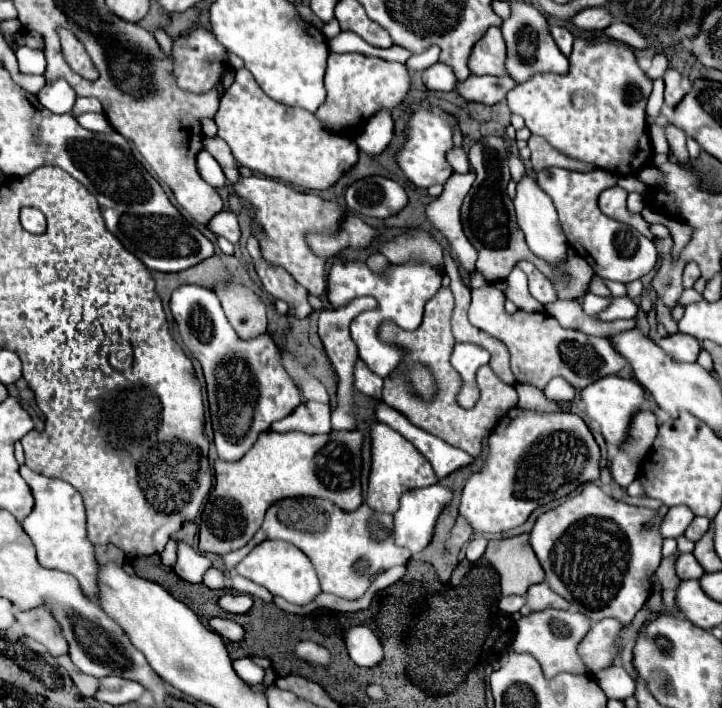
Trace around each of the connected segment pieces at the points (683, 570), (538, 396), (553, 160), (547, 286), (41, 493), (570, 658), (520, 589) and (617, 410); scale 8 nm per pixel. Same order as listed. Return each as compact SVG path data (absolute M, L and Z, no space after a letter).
M679 554L677 558L677 576L681 580L691 580L691 578L701 578L705 574L703 566L697 562L693 554Z
M517 384L515 386L519 392L519 408L525 410L541 410L541 412L559 412L559 404L551 402L549 398L545 398L543 390L529 386L529 384Z
M531 136L529 138L529 148L531 148L531 162L533 162L533 170L541 170L541 168L551 168L555 164L567 164L569 170L583 170L583 168L593 168L595 164L585 164L581 160L569 158L563 152L555 150L545 138L541 136Z
M519 262L519 268L527 272L529 292L535 300L539 300L541 304L549 304L549 302L553 302L553 298L557 298L557 290L555 290L553 282L547 276L543 276L531 262Z
M20 466L19 473L29 484L35 498L33 512L21 522L21 526L27 530L27 536L31 538L37 550L39 564L45 568L55 568L75 576L79 580L83 594L97 600L99 562L95 558L95 546L87 538L87 516L85 516L85 504L81 494L69 482L41 476L29 470L27 466Z
M555 608L533 612L529 616L523 616L517 622L517 636L513 642L513 650L531 654L541 664L545 678L549 678L549 680L561 672L589 674L585 662L577 654L577 646L585 638L585 634L589 632L589 628L591 628L591 620L581 612L555 610Z
M529 534L491 540L485 550L485 560L499 572L503 596L523 596L529 586L545 580L545 572L529 546Z
M605 376L597 382L589 384L581 390L581 400L585 402L585 414L601 424L601 432L609 444L621 446L627 440L627 432L631 426L631 418L637 410L645 404L645 390L643 386L633 378L621 378L621 376Z

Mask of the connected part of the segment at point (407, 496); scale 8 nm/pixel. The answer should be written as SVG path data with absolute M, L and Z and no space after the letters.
M433 484L427 488L415 488L405 492L401 496L401 508L395 512L395 542L399 546L409 548L413 554L427 548L427 544L433 538L437 518L445 510L445 506L451 504L451 500L453 500L453 490L443 484Z

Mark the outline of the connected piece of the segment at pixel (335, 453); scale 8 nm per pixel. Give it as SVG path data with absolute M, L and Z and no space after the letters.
M361 430L349 432L329 432L329 434L301 434L301 432L263 432L253 448L237 462L215 460L215 488L209 494L209 502L201 514L201 534L199 534L199 550L203 554L215 552L219 556L227 554L229 550L237 550L245 546L255 532L261 528L263 516L267 508L279 500L289 496L317 496L317 498L331 498L333 504L341 506L343 510L357 510L363 504L363 490L361 490L361 448L363 448L365 434Z

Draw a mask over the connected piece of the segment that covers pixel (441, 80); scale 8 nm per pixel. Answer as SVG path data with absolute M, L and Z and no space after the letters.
M437 62L437 64L429 66L427 70L423 70L423 82L429 90L449 92L449 90L455 88L457 78L455 78L455 72L453 72L451 66L447 66L443 62Z

